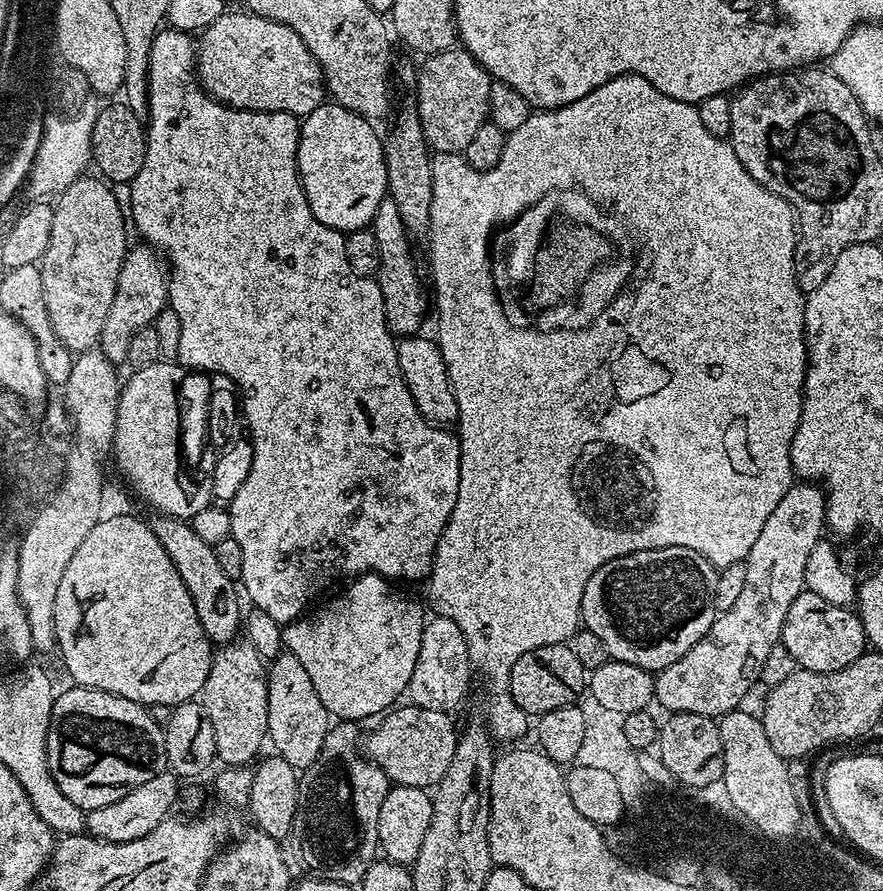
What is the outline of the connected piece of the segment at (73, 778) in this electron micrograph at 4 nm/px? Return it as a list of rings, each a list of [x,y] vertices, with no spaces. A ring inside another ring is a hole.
[[[71,687],[52,701],[48,769],[58,782],[58,790],[74,806],[85,810],[110,806],[165,771],[164,729],[154,722],[145,705],[97,688]]]

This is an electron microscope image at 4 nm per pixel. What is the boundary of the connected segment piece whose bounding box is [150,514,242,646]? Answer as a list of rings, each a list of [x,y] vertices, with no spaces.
[[[159,514],[153,517],[150,520],[152,533],[156,535],[158,542],[162,542],[166,554],[170,554],[170,562],[174,562],[178,574],[182,574],[182,582],[186,582],[186,590],[190,590],[194,610],[198,610],[198,622],[202,622],[202,630],[213,645],[231,644],[242,632],[242,596],[238,591],[237,581],[231,580],[226,570],[218,566],[215,547],[198,538],[189,521]]]

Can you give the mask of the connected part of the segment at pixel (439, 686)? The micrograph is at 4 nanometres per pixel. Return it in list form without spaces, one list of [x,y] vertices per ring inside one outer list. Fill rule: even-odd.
[[[433,615],[424,626],[418,662],[414,666],[414,674],[410,674],[407,699],[418,707],[451,713],[452,708],[463,702],[472,676],[472,661],[468,659],[466,638],[462,630],[458,630],[458,622],[445,616]]]

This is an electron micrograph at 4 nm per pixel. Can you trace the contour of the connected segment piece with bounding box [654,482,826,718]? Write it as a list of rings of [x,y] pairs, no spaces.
[[[812,482],[793,483],[792,487],[782,498],[782,502],[778,502],[778,506],[774,506],[774,514],[770,514],[770,518],[766,518],[766,526],[762,526],[762,534],[758,534],[758,539],[754,541],[754,546],[750,546],[750,554],[746,561],[746,582],[741,596],[738,597],[738,602],[734,602],[734,606],[730,606],[730,610],[719,613],[707,634],[697,644],[690,646],[690,650],[686,650],[686,654],[682,654],[682,658],[678,658],[678,662],[670,662],[670,666],[666,666],[662,671],[655,673],[656,690],[654,700],[657,705],[660,703],[665,708],[665,713],[685,712],[686,714],[702,714],[703,716],[719,718],[725,716],[727,712],[737,711],[743,705],[740,703],[747,698],[748,691],[752,688],[752,683],[754,685],[757,683],[762,662],[766,662],[766,654],[770,654],[772,647],[781,643],[780,635],[784,629],[786,614],[790,610],[790,602],[794,602],[794,598],[798,598],[800,593],[805,591],[804,575],[806,574],[806,562],[810,558],[810,550],[814,550],[814,546],[821,543],[822,536],[820,536],[820,531],[823,533],[826,528],[825,510],[824,493]]]

